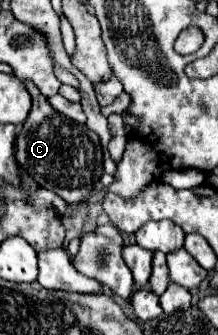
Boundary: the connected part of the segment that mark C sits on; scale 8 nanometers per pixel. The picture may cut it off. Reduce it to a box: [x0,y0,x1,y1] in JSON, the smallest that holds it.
[16,80,104,204]

